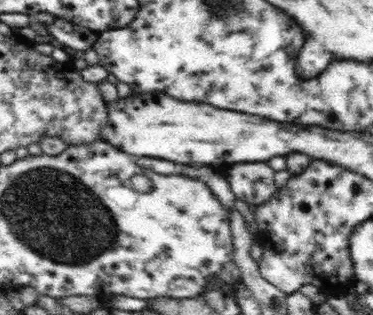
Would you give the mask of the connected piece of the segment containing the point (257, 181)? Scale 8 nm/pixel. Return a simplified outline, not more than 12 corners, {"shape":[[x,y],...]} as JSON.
{"shape":[[238,163],[223,172],[234,195],[252,207],[277,189],[267,163]]}

